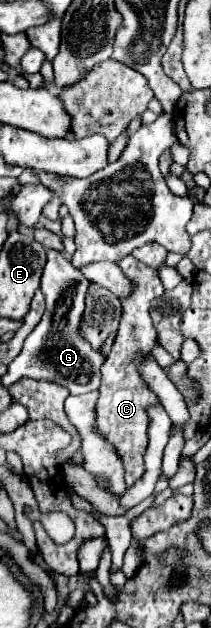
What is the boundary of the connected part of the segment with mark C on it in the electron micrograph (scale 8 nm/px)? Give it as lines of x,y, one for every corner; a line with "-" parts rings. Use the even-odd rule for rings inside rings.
126,255
118,261
118,267
128,275
132,283
132,293
126,297
118,297
122,305
122,319
118,327
116,341
112,345
112,351
108,353
104,365
102,365
102,385
100,385
100,399
96,405
98,415
98,431
112,441
116,447
116,453
122,457
126,467
126,485
134,485
144,475
144,451
148,447
148,409
152,405
158,405
158,397
150,391
150,387
140,377
140,359
144,355
150,355
152,349
158,343
156,329
150,319
150,301
162,296
164,285
158,277
156,269
146,267
144,263
136,261
132,255
-
154,299
154,300
152,300

